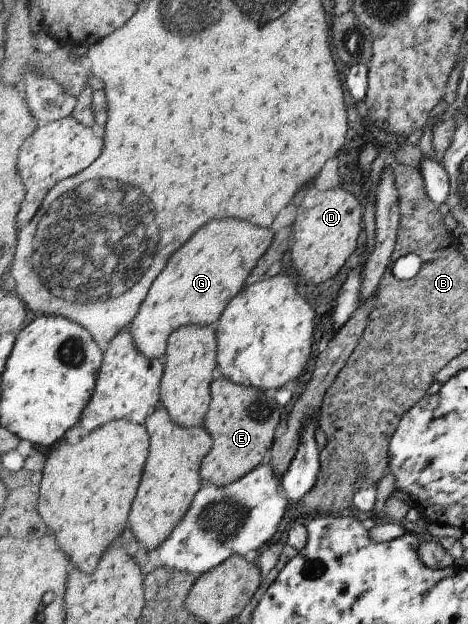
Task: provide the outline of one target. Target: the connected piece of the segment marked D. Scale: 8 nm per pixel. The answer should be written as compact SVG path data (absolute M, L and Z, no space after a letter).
M340 186L329 191L307 191L291 225L294 237L291 246L292 265L301 279L311 285L319 285L338 275L349 255L358 246L357 238L363 229L363 208L363 203L359 203L349 191Z

